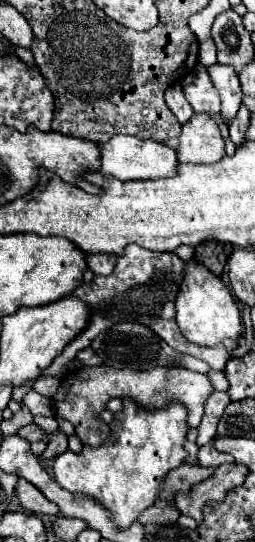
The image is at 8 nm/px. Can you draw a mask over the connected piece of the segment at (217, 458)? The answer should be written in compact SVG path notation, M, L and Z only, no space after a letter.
M213 443L203 445L203 447L199 449L197 459L199 459L199 465L201 465L201 467L219 467L219 465L223 465L223 463L233 463L231 455L225 455L225 453L221 453L221 451L215 451Z

